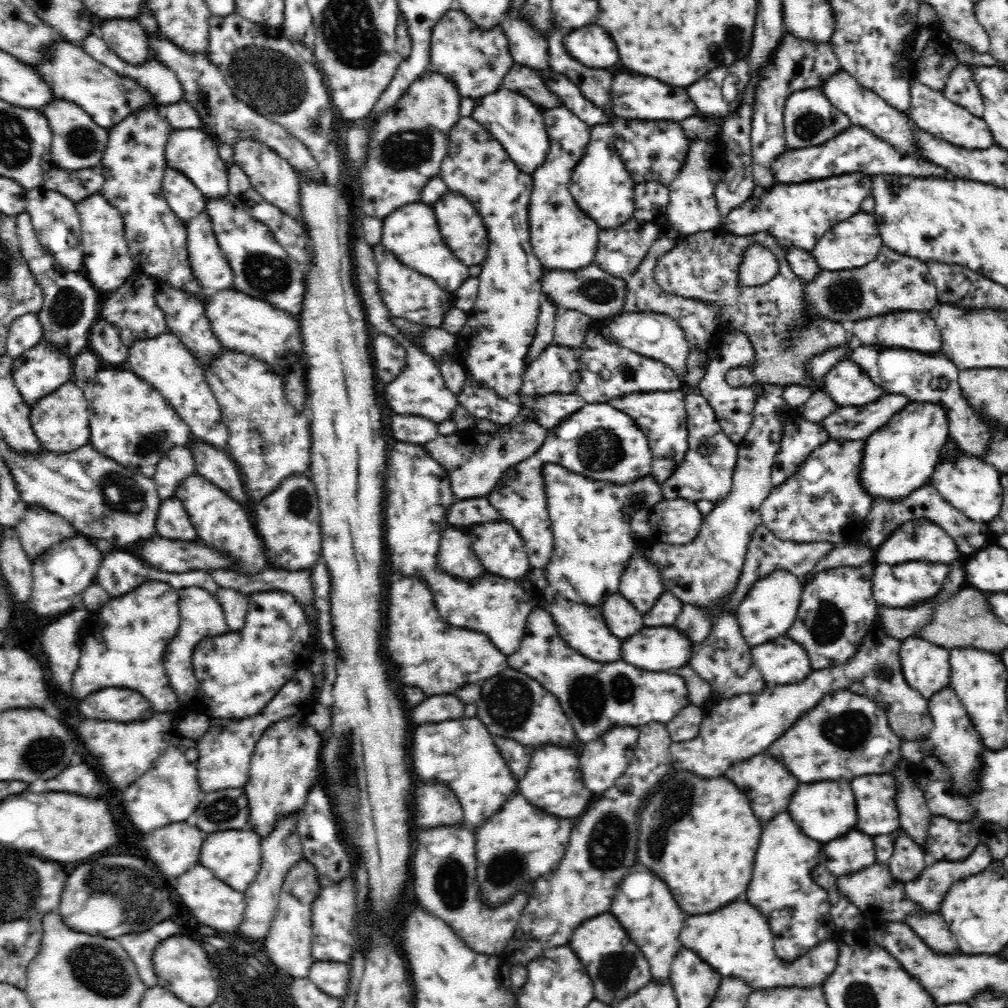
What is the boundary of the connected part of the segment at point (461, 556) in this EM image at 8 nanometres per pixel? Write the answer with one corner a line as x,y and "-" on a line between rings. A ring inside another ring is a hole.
457,527
446,528
440,534
436,559
438,571
460,581
475,583
488,574
488,570
482,565
472,548
470,535

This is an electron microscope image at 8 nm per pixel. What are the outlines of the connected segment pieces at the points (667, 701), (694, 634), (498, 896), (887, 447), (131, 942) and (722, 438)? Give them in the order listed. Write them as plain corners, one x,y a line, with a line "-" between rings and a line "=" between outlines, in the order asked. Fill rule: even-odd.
533,607
520,648
507,656
508,668
522,672
552,693
574,727
578,742
592,742
614,727
668,722
688,706
686,681
672,672
644,672
632,664
602,664
568,648
548,611
=
683,603
682,612
674,621
674,627
680,630
682,635
688,637
690,644
697,646
708,636
712,628
712,620
714,620
714,615
710,609
=
514,796
500,806
500,812
494,812
480,828
472,828
475,834
474,848
478,861
476,868
476,882
480,888
480,896
487,908
502,908
512,902
512,898
519,890
530,881
534,882
539,876
546,875
558,868
559,862
564,858
568,846
568,838
574,824
542,812
540,808
532,806
524,796
=
912,401
897,415
865,440
858,478
874,503
904,500
928,484
950,434
946,411
940,405
=
142,932
142,934
128,934
120,936
118,942
124,946
124,950
130,954
138,968
138,976
146,988
158,985
156,973
152,966
152,952
158,946
158,938
152,932
=
686,391
687,451
683,461
662,484
665,499
708,500
714,504
724,500
731,490
737,462
737,444
718,425
714,409
698,393

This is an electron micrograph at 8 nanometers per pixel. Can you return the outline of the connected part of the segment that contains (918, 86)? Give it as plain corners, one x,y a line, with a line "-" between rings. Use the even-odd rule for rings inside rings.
912,78
910,88
911,103
906,111
908,118
917,128
929,132
932,136
945,140
965,149
984,150
995,144
995,139
983,118
972,115
968,110
946,99
941,92
935,92

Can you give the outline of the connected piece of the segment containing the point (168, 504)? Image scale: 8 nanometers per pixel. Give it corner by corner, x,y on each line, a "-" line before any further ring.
177,497
161,501
156,518
156,534
182,541
194,541
198,537
188,511

